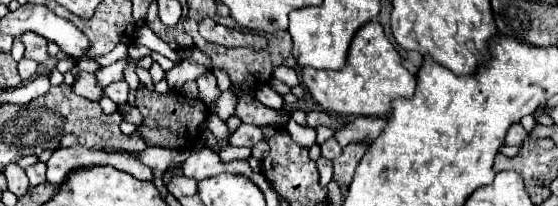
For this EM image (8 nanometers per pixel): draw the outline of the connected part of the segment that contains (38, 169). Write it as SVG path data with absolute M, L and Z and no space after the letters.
M37 162L37 164L29 166L29 168L25 168L25 172L27 172L27 178L29 178L29 184L31 184L31 186L39 186L39 184L45 182L47 166L45 166L43 162Z

